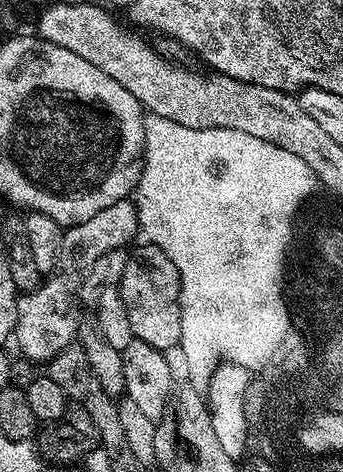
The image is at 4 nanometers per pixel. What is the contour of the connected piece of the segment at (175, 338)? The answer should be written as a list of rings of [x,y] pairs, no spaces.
[[[153,246],[138,257],[127,259],[120,291],[132,322],[135,340],[148,342],[148,346],[163,350],[177,349],[182,342],[182,279],[174,263]]]

